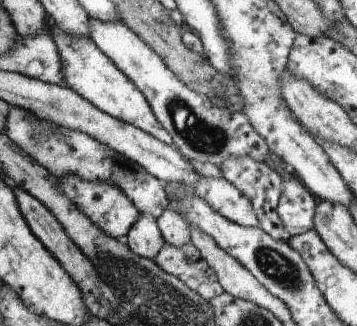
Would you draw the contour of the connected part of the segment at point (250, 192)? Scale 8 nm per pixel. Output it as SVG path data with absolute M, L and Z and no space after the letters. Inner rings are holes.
M230 156L220 164L220 170L225 180L228 180L233 186L236 186L252 204L258 220L260 220L260 228L275 241L289 242L291 235L284 228L282 220L277 214L279 200L281 198L283 186L281 176L270 169L265 162L256 162L248 156Z

